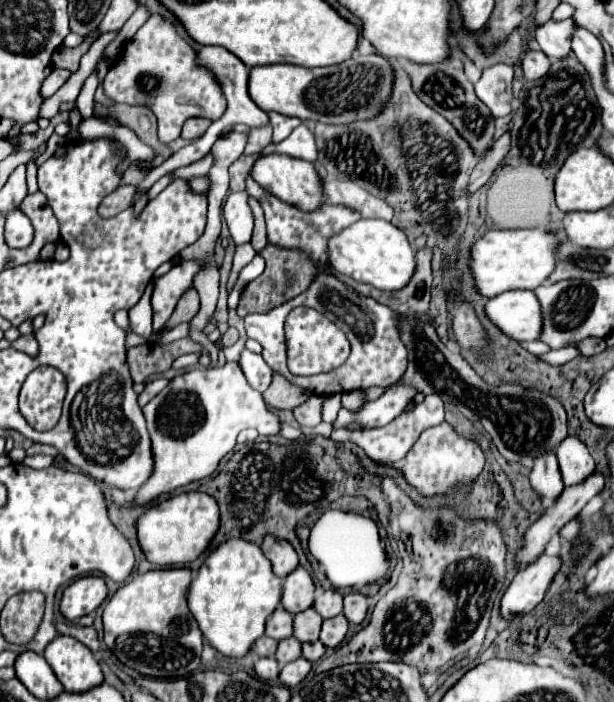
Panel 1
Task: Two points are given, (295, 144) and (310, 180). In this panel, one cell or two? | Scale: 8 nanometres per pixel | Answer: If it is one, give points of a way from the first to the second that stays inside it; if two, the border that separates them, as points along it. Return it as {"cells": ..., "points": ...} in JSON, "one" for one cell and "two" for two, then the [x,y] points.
{"cells":"two","points":[[262,155],[268,156],[269,154],[286,154],[286,156],[291,156],[292,158],[296,158],[299,160],[307,160],[308,162],[316,164]]}

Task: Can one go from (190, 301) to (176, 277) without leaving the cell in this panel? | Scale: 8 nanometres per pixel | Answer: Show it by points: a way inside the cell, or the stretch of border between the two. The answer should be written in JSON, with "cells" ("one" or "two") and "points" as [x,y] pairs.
{"cells":"two","points":[[164,331],[165,324],[167,324],[169,318],[171,318],[173,310],[175,309],[175,306],[179,303],[179,300],[189,290],[194,289]]}

